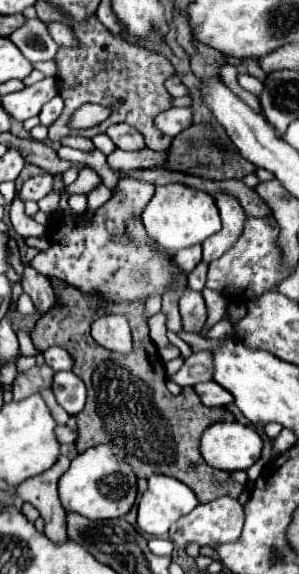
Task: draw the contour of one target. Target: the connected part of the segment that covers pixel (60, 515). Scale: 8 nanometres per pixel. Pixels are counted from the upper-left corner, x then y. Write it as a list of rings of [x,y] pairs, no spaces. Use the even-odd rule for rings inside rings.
[[[60,454],[50,470],[24,480],[16,492],[16,496],[30,502],[40,512],[44,518],[44,534],[54,542],[66,540],[66,512],[58,498],[58,478],[68,470],[68,466],[70,458]]]

